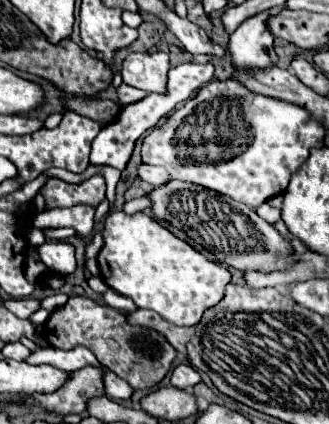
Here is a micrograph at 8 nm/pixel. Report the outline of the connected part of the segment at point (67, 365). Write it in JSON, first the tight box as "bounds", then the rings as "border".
{"bounds":[26,346,100,372],"border":[[[52,346],[38,348],[36,352],[30,354],[30,358],[26,362],[28,364],[52,364],[66,372],[76,372],[82,366],[100,366],[96,356],[84,346],[78,346],[72,350],[60,350],[60,348],[52,348]]]}

